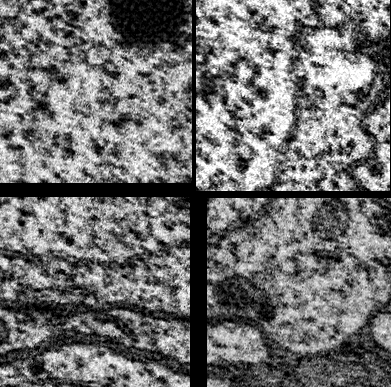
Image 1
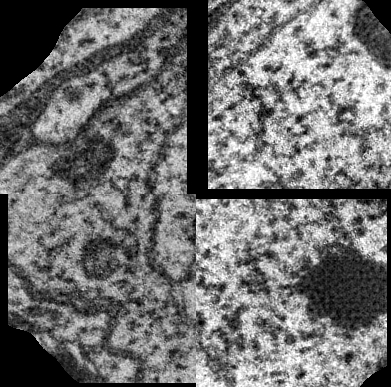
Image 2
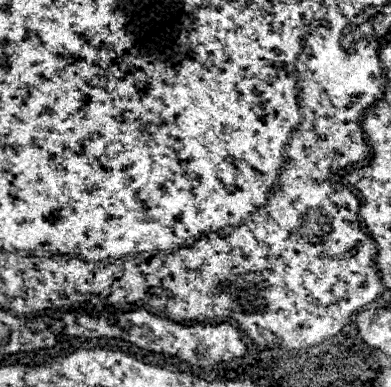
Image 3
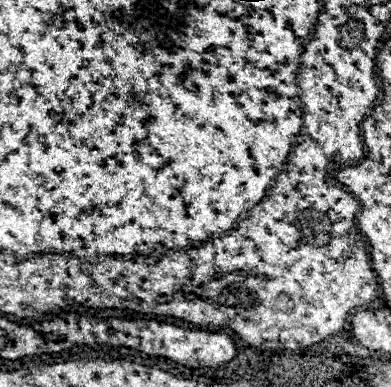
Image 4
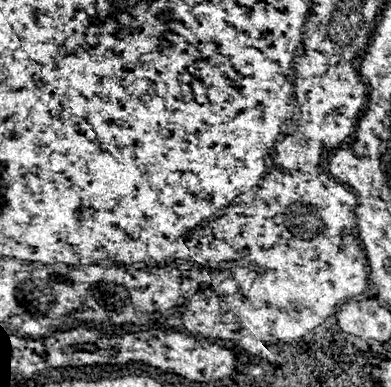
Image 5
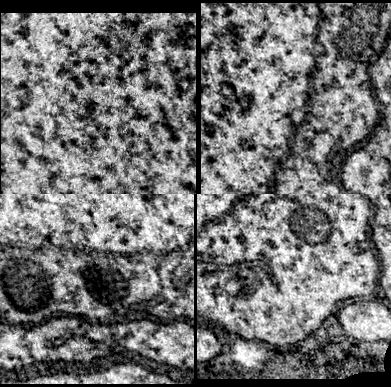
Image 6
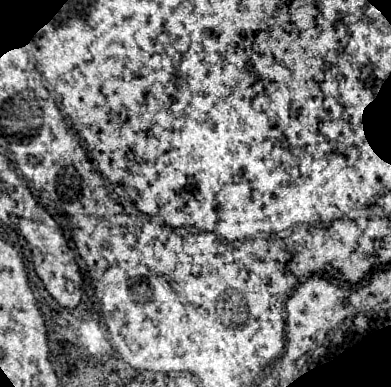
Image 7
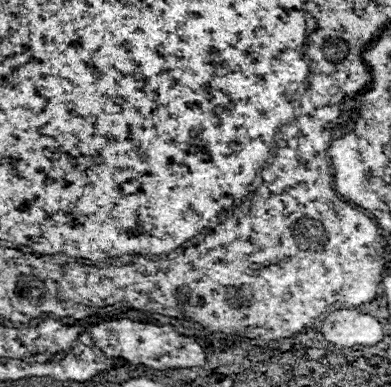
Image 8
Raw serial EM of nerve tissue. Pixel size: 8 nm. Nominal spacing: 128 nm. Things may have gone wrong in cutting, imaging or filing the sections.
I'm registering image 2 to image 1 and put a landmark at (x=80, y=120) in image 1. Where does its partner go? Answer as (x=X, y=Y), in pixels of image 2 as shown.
(x=330, y=152)

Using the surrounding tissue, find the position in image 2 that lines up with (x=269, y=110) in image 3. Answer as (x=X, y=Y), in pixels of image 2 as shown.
(x=200, y=310)

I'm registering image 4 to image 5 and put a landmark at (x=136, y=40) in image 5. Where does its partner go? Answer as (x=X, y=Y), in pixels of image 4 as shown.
(x=143, y=50)

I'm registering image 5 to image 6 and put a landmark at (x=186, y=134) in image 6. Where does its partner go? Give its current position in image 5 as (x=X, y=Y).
(x=178, y=111)

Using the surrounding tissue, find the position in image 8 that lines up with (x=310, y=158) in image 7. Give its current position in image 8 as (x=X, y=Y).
(x=236, y=81)

